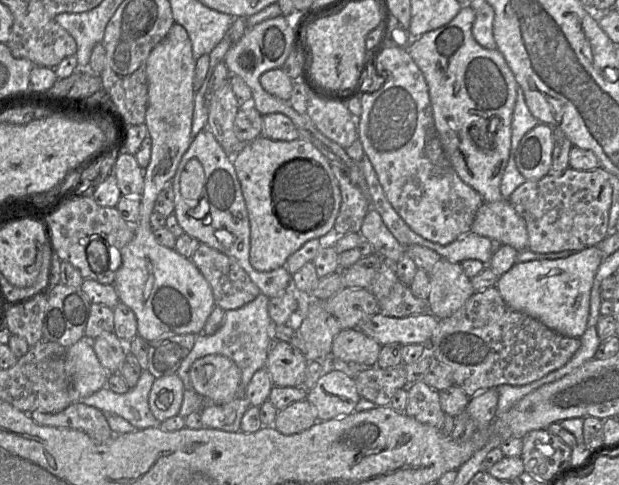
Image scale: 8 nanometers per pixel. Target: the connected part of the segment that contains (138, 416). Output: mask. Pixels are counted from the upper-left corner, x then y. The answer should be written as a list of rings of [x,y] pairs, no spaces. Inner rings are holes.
[[[143,370],[136,386],[126,393],[115,393],[108,387],[103,387],[80,401],[103,413],[121,416],[136,429],[159,427],[161,422],[149,406],[149,394],[155,379],[148,370]]]

